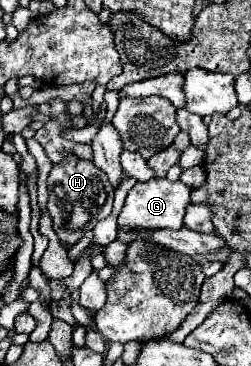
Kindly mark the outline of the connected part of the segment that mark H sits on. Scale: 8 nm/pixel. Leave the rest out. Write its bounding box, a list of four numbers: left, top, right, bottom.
[46,155,114,245]

